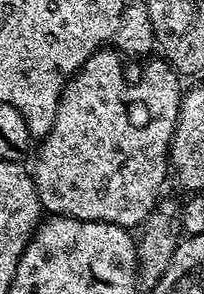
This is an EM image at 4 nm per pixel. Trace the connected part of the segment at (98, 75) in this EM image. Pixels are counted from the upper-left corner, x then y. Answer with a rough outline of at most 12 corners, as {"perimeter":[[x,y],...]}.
{"perimeter":[[113,49],[61,95],[31,174],[50,216],[137,229],[182,80]]}

